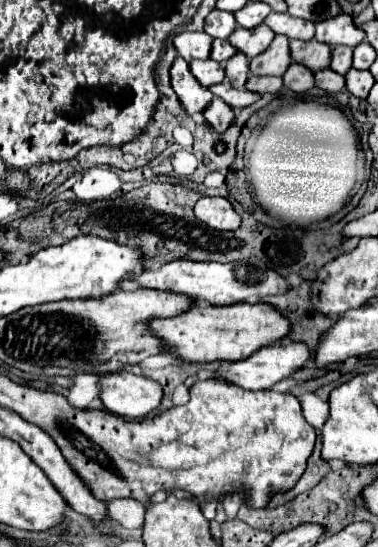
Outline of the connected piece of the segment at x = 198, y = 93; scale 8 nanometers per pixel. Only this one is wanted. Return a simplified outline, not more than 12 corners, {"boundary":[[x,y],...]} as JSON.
{"boundary":[[176,57],[172,87],[188,111],[204,111],[212,101],[190,73],[188,63]]}

